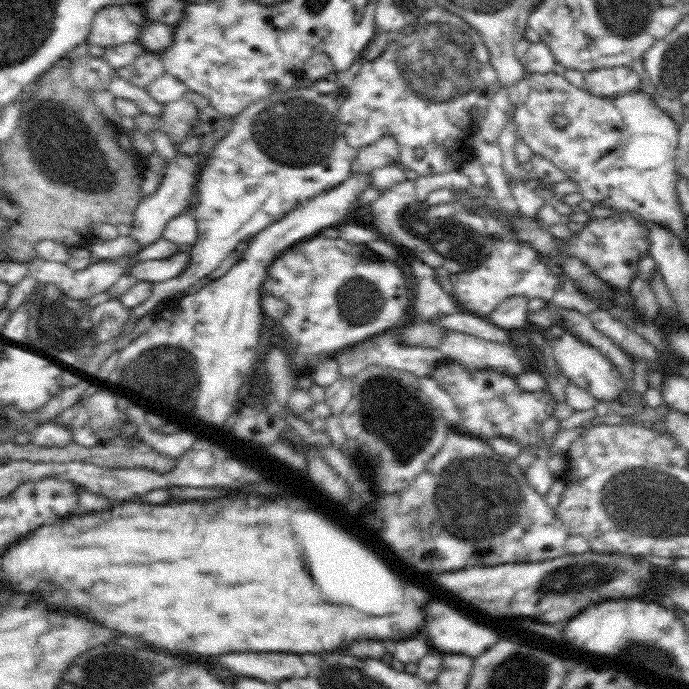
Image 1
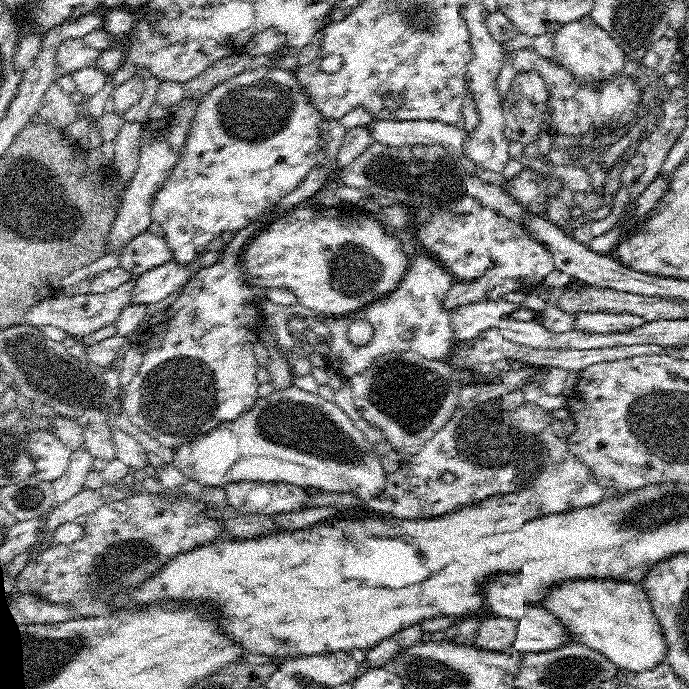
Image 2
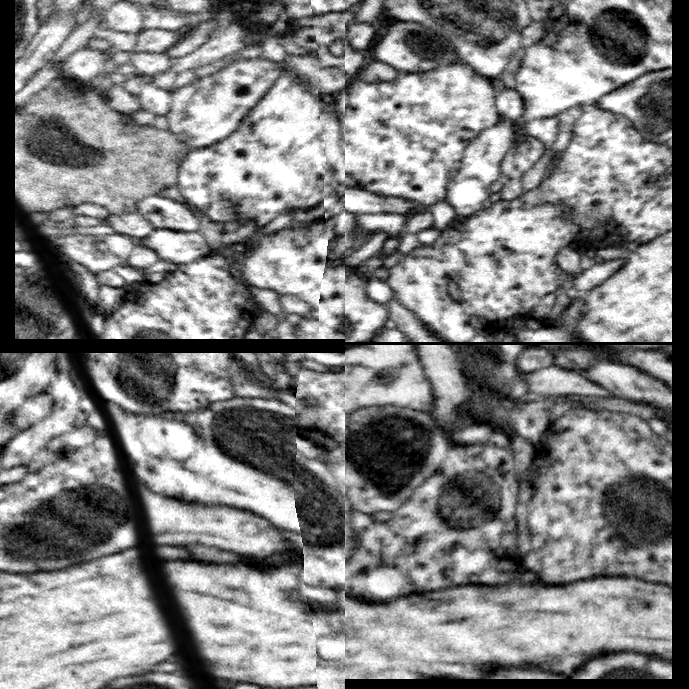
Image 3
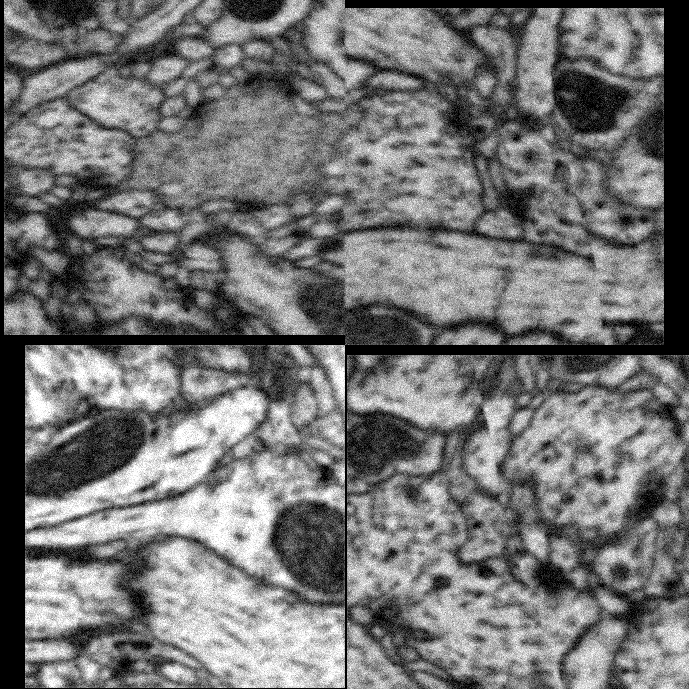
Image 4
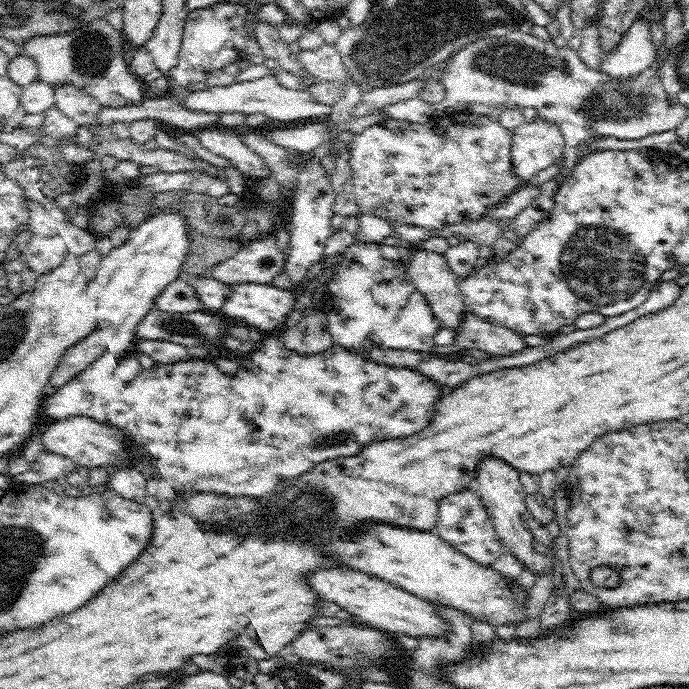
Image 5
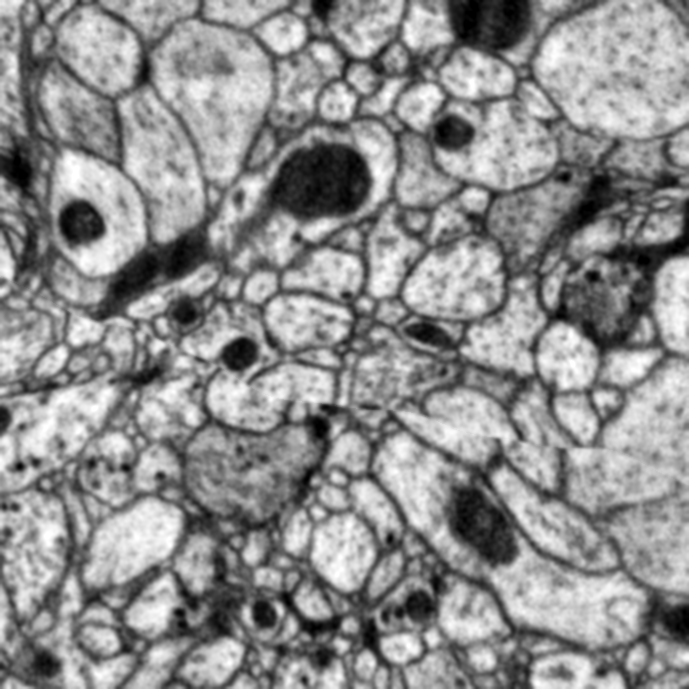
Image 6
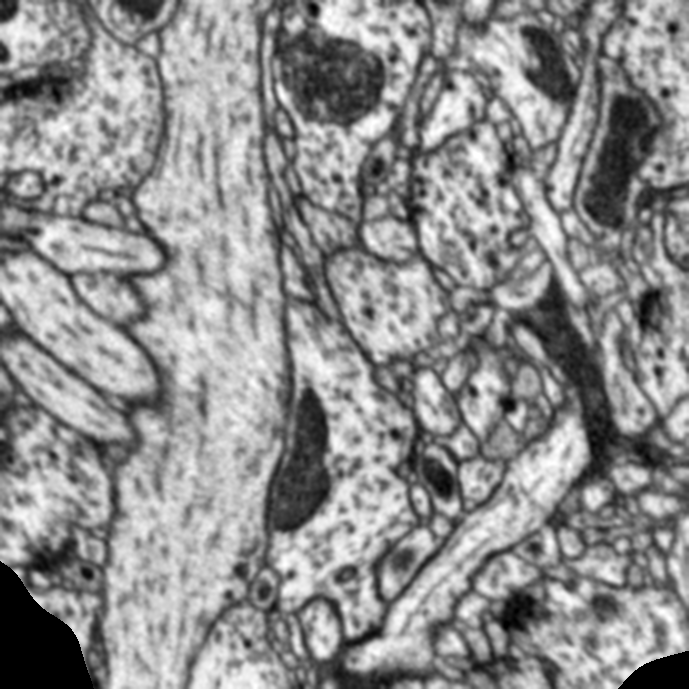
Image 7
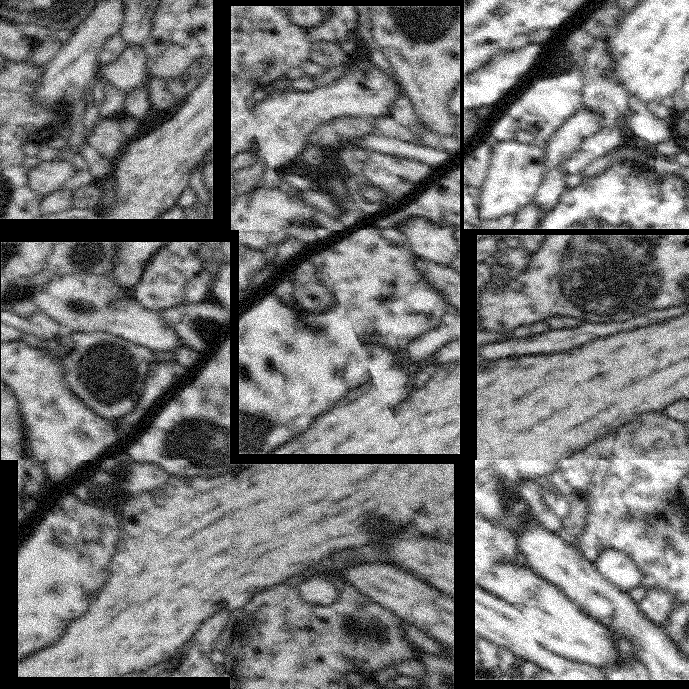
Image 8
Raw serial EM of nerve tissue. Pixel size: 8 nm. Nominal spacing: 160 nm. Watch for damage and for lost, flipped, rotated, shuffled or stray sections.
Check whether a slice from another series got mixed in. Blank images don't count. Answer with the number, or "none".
6

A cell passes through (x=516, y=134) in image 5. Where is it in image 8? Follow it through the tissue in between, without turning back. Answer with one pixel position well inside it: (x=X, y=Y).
(x=516, y=169)

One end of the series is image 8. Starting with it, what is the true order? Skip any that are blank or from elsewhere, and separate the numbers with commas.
8, 7, 5, 4, 3, 2, 1

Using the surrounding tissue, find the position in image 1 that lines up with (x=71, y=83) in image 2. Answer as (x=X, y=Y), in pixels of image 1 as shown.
(x=110, y=62)

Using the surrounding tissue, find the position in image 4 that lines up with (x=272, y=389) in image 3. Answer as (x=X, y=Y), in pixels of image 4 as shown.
(x=86, y=391)

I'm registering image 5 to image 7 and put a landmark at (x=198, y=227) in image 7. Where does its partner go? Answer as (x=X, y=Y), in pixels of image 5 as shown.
(x=509, y=445)

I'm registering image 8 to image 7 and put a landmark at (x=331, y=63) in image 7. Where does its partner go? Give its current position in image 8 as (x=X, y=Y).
(x=623, y=265)

